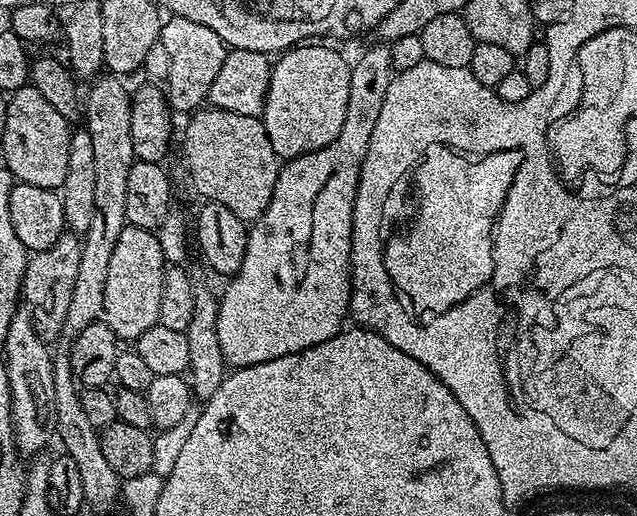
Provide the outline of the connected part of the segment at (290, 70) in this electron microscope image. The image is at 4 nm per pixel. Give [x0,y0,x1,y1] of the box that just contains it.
[261,43,351,159]

